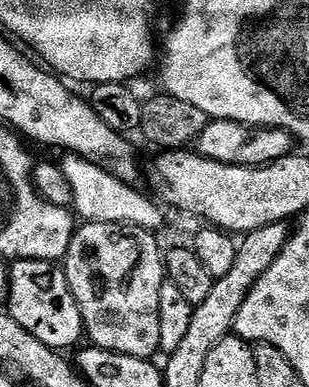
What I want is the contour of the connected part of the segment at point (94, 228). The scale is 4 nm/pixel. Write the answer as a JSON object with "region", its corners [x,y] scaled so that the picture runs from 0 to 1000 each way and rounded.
{"region":[[[301,571],[262,579],[233,610],[201,693],[259,796],[282,879],[298,879],[288,884],[307,899],[482,928],[518,912],[511,773],[524,755],[524,731],[537,724],[537,687],[531,654],[505,625],[505,612],[508,605],[489,592]]]}

